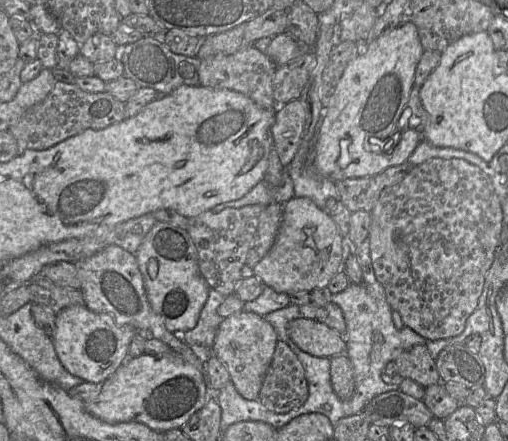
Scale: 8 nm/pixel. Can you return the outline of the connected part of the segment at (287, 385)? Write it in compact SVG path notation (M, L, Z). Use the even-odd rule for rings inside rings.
M278 340L265 374L258 400L276 413L301 406L308 397L308 382L303 365L292 349Z

